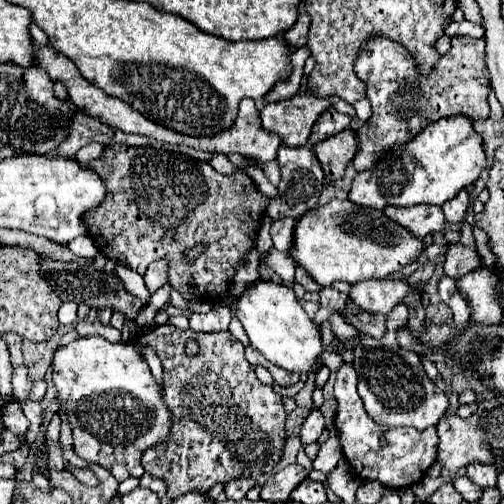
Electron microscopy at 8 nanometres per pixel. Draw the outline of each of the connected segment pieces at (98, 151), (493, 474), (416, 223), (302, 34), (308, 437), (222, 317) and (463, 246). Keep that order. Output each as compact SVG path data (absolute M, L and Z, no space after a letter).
M87 144L87 146L83 146L83 148L77 152L75 160L83 162L83 164L89 164L91 160L95 160L95 158L99 158L99 156L103 154L103 148L105 148L105 146L101 146L101 144Z
M473 462L473 464L467 466L467 476L473 482L477 482L481 488L497 486L497 470L495 470L495 466L487 466L487 464Z
M419 204L411 208L387 206L383 212L393 222L399 222L399 226L411 230L411 234L415 234L417 238L439 232L445 226L445 216L439 206L429 206L429 204Z
M301 10L301 12L299 12L299 18L297 18L297 22L295 22L295 26L289 28L289 30L283 34L285 42L289 44L289 48L297 50L297 48L305 46L305 42L307 42L307 30L309 30L309 20L311 20L309 14L307 14L305 10Z
M313 408L311 414L307 416L305 424L301 426L301 440L303 440L303 444L317 442L317 438L323 434L323 430L325 430L325 418L323 418L321 410Z
M219 306L207 314L191 314L191 330L195 332L221 332L227 331L232 314L226 306Z
M463 224L461 226L461 236L455 244L447 246L445 252L445 262L443 262L443 270L447 276L451 278L459 278L471 270L475 270L479 266L479 256L475 250L475 240L471 234L471 224Z

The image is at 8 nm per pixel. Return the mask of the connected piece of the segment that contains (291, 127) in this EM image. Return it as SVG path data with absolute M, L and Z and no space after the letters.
M301 92L289 100L267 102L261 108L261 122L265 130L279 134L287 146L307 146L317 116L329 106L327 98Z

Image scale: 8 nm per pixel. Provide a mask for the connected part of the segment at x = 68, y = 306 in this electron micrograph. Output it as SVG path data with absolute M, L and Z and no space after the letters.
M65 302L63 306L61 306L61 310L59 310L59 322L63 324L63 326L69 326L69 324L73 324L77 320L77 304L75 302Z

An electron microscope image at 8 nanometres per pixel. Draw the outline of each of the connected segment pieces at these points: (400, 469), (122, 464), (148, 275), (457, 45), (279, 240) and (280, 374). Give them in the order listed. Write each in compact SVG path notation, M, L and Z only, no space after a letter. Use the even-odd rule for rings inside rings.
M343 364L337 372L335 400L337 400L335 426L339 432L341 448L353 472L359 478L379 480L389 488L403 488L403 486L411 486L413 482L419 482L427 474L427 468L437 458L439 436L435 428L427 428L421 432L415 428L393 428L387 434L387 446L383 448L379 442L381 438L379 426L369 418L369 414L363 408L363 400L357 394L357 374L351 364Z
M99 336L77 338L55 350L51 380L69 418L75 454L87 462L105 466L119 482L129 476L141 478L141 454L169 436L171 414L153 384L147 362L135 352L133 344L113 344ZM123 396L133 398L135 404L145 404L151 408L153 416L145 410L145 422L141 422L135 414L129 414L125 406L121 406L119 400Z
M155 260L149 268L147 268L147 272L145 272L145 286L147 286L147 290L153 294L155 290L159 290L163 284L167 284L169 280L167 280L167 260Z
M375 36L367 46L361 46L355 60L355 72L367 84L367 98L373 110L373 116L367 122L367 134L359 136L361 148L353 158L355 170L371 168L383 150L409 142L409 138L439 118L461 114L471 120L483 120L489 114L489 78L485 72L483 38L453 38L451 50L441 56L431 74L419 74L413 58L395 56L395 40Z
M283 218L271 224L271 238L277 250L289 252L291 240L293 240L293 228L295 228L295 218Z
M267 364L267 370L271 372L273 380L275 380L279 386L293 386L295 382L299 382L299 374L291 374L291 372L283 370L283 368L277 368L277 366Z

